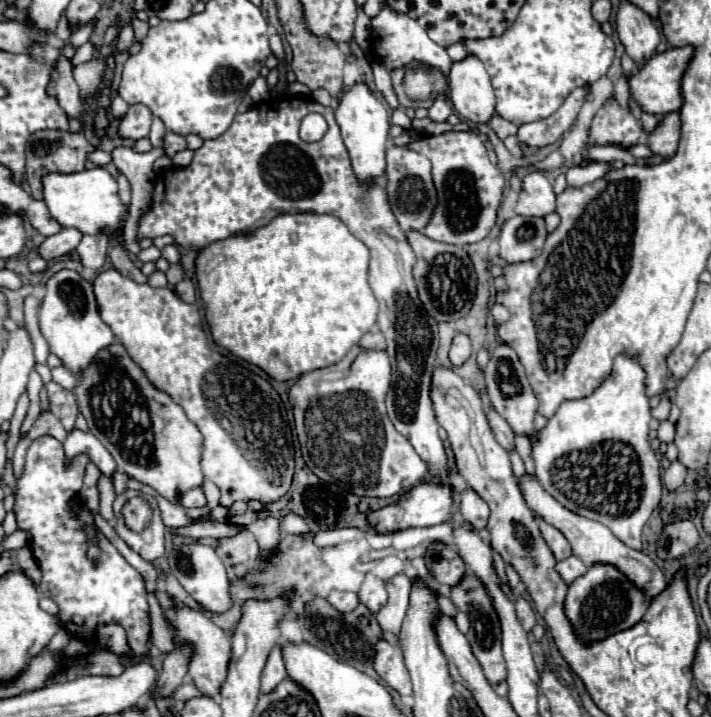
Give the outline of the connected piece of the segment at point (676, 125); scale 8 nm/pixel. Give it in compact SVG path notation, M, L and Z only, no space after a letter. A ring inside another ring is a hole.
M668 113L664 115L656 129L648 133L648 147L652 149L654 155L660 155L664 159L672 157L676 153L678 147L678 139L680 139L680 117L678 113Z

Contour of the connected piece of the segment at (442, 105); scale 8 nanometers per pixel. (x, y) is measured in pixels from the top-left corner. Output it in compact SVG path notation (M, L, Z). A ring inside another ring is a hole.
M438 97L434 101L434 105L428 109L428 117L434 121L434 123L444 123L448 117L450 117L452 109L450 105L444 101L444 97Z

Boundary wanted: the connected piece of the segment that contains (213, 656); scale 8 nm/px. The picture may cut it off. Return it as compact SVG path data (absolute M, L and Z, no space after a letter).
M156 593L162 609L164 609L164 617L170 621L170 625L174 627L176 635L182 639L182 641L188 641L196 647L196 655L190 663L190 677L194 681L194 685L202 691L202 695L206 697L216 697L222 689L222 681L226 681L226 669L230 665L230 637L226 635L226 631L222 631L220 627L216 627L210 619L206 619L200 611L196 609L190 609L182 603L176 603L170 595L166 593Z

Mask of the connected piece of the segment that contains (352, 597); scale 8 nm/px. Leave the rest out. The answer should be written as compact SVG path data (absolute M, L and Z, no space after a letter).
M332 591L328 595L328 601L340 611L340 613L350 613L358 607L358 595L356 593L348 593L348 591Z

